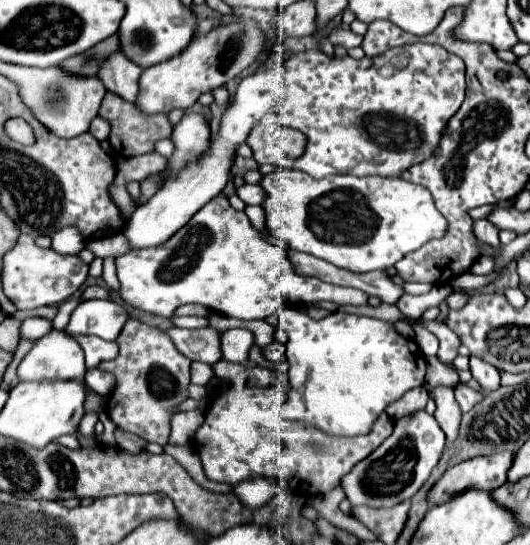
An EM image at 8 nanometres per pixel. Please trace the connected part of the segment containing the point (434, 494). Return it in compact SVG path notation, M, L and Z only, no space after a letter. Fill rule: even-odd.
M512 452L478 456L448 468L442 478L430 488L428 502L438 506L446 500L462 494L464 490L492 492L506 482L506 470L510 468Z

